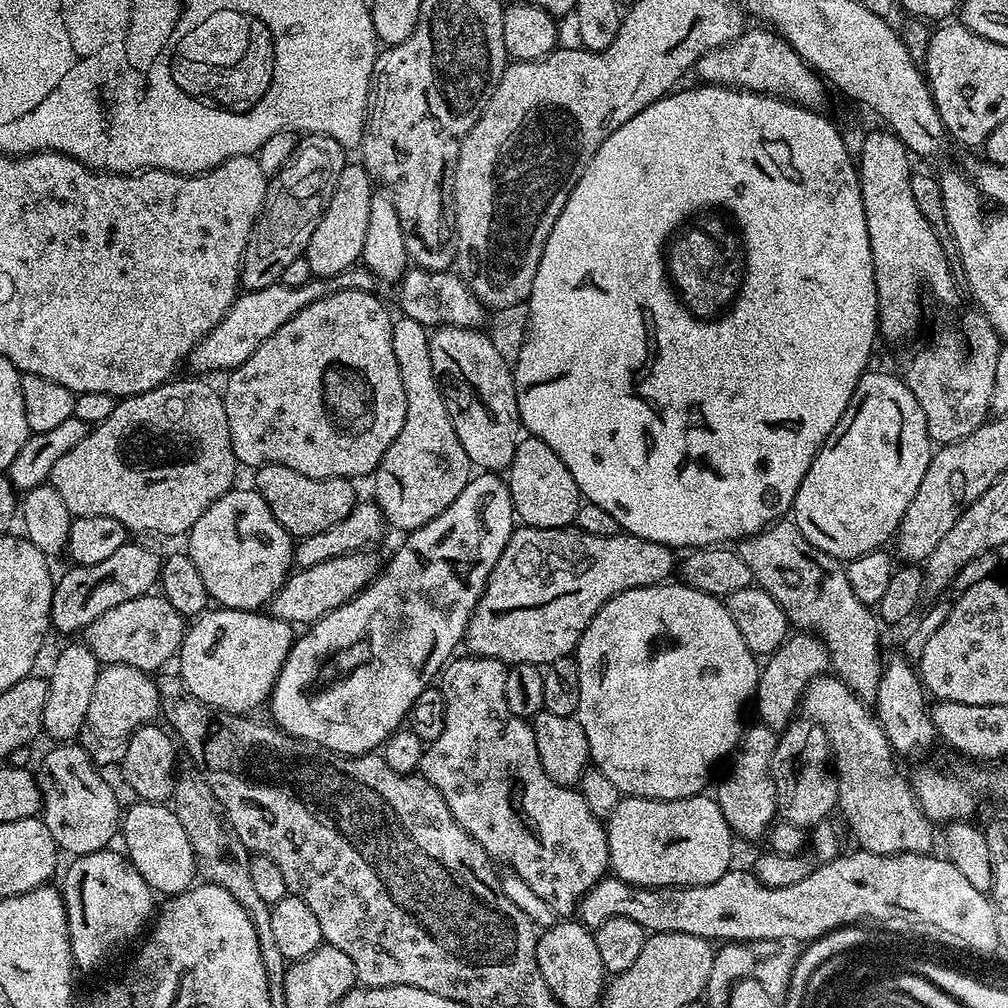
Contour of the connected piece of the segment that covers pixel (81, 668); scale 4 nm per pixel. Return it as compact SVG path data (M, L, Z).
M87 643L68 644L56 656L52 673L47 673L48 693L42 717L42 728L49 732L56 742L72 742L85 731L90 710L90 694L94 694L94 682L102 665L97 656L89 650Z

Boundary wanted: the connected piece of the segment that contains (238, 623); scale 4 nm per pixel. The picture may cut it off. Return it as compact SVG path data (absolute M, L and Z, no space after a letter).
M213 607L203 616L195 617L185 631L184 641L180 643L178 675L188 687L188 693L196 700L201 700L213 710L224 714L248 714L251 708L267 701L272 694L278 674L292 649L294 639L293 625L276 616L260 610L243 612L237 608Z

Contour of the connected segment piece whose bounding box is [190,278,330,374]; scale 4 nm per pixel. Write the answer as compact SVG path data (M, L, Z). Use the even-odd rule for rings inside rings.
M313 278L306 282L306 286L271 284L262 290L245 291L237 295L222 322L214 326L214 330L210 330L210 334L206 334L194 346L190 357L190 365L192 364L193 370L196 371L193 373L208 374L204 372L237 368L242 362L246 362L246 358L250 358L250 354L254 354L254 350L258 350L258 346L262 346L262 342L266 342L266 338L270 338L270 334L274 334L274 330L278 330L278 326L290 322L290 318L294 318L298 310L306 310L310 302L318 302L320 298L328 295L328 284L327 279Z

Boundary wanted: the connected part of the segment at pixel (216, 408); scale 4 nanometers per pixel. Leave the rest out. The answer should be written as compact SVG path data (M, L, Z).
M173 378L166 384L160 384L154 390L143 392L137 396L125 396L114 406L114 414L110 414L110 418L106 422L95 425L86 434L86 438L82 438L82 442L78 442L78 446L74 446L74 450L66 450L66 454L62 454L62 458L58 458L58 462L54 462L52 467L52 475L50 484L58 492L59 497L66 504L66 509L71 512L73 517L78 516L109 516L118 522L122 522L122 526L127 528L129 533L136 532L157 532L160 536L180 536L192 531L194 522L198 522L198 518L202 518L202 514L213 504L218 498L222 498L227 492L233 491L236 483L236 474L238 471L238 461L232 443L230 442L230 426L226 422L226 406L224 405L224 397L219 391L216 392L207 384L207 379L192 378L196 380L180 380L181 378Z

